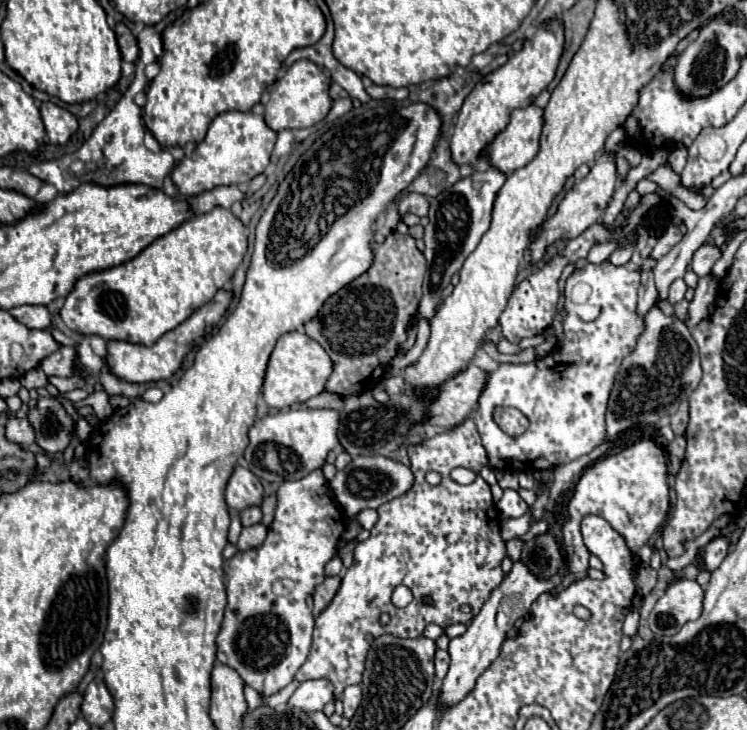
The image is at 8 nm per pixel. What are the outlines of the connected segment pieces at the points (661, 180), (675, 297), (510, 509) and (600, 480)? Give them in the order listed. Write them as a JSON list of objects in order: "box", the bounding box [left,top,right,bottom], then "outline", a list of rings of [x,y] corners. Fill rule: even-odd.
[{"box":[648,165,708,209],"outline":[[[666,165],[658,167],[648,179],[656,181],[668,195],[674,195],[674,197],[678,197],[680,201],[684,201],[690,209],[702,209],[702,207],[706,205],[706,201],[708,201],[706,197],[694,197],[692,191],[688,191],[686,187],[682,187],[680,177],[678,177],[670,167],[666,167]]]},{"box":[668,279,686,305],"outline":[[[676,279],[672,285],[670,285],[670,297],[668,297],[668,301],[672,303],[672,305],[676,305],[676,303],[680,303],[682,299],[684,299],[684,293],[686,293],[686,283],[684,283],[684,279]]]},{"box":[498,489,528,519],"outline":[[[506,489],[500,503],[498,503],[498,509],[504,519],[518,519],[528,511],[528,505],[520,499],[520,495],[516,491]]]},{"box":[550,439,670,593],"outline":[[[644,439],[634,443],[632,447],[624,449],[616,455],[606,455],[582,471],[578,483],[574,485],[572,497],[566,505],[566,519],[562,525],[562,547],[566,555],[566,575],[562,577],[562,583],[554,587],[550,593],[560,593],[570,585],[570,581],[578,581],[578,577],[588,575],[589,559],[591,553],[586,549],[580,537],[580,521],[584,515],[600,515],[606,517],[606,521],[616,529],[632,553],[636,553],[656,531],[656,527],[662,523],[664,513],[668,511],[670,497],[668,497],[668,485],[666,485],[666,461],[668,451],[660,445],[656,445],[652,439]]]}]

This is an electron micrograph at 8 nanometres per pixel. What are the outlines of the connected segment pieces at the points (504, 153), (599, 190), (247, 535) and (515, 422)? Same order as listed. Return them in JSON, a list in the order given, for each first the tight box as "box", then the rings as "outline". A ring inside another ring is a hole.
[{"box":[486,103,544,173],"outline":[[[530,103],[524,109],[516,109],[508,127],[488,145],[486,159],[502,173],[512,173],[528,165],[538,149],[544,127],[544,109]]]},{"box":[530,151,618,263],"outline":[[[604,151],[604,153],[594,161],[594,165],[590,167],[590,173],[586,175],[586,179],[580,181],[580,183],[576,183],[576,185],[566,193],[564,201],[562,201],[560,207],[558,207],[558,213],[556,213],[554,217],[550,217],[550,219],[542,225],[540,233],[538,233],[538,235],[534,237],[534,241],[530,243],[532,261],[534,261],[534,263],[540,261],[540,257],[544,255],[546,245],[554,243],[556,239],[576,237],[576,235],[580,235],[584,229],[588,229],[592,223],[596,223],[596,221],[602,217],[602,213],[604,213],[604,209],[606,209],[612,193],[614,193],[616,181],[618,181],[618,173],[616,173],[614,153],[606,153],[606,151]]]},{"box":[238,523,266,551],"outline":[[[262,523],[252,525],[242,529],[240,539],[238,539],[238,551],[246,551],[246,549],[256,549],[258,545],[262,545],[262,541],[266,539],[266,527]]]},{"box":[494,407,528,437],"outline":[[[498,407],[494,411],[494,419],[498,421],[500,429],[512,437],[522,435],[528,427],[528,419],[518,409],[512,409],[512,407]]]}]

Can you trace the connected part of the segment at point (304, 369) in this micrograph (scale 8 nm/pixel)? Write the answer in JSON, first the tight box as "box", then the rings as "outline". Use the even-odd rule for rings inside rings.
{"box":[262,331,332,409],"outline":[[[292,331],[278,339],[270,361],[266,369],[266,379],[262,387],[262,399],[272,409],[286,409],[286,407],[298,407],[306,403],[308,399],[320,395],[324,391],[324,385],[332,373],[332,361],[326,357],[326,351],[306,333]]]}

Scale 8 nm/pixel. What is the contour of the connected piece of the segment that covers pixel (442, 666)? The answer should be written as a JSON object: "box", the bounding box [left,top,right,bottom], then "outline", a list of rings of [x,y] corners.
{"box":[434,649,448,677],"outline":[[[438,649],[434,663],[436,663],[436,675],[438,677],[444,677],[446,675],[446,669],[448,669],[448,651]]]}

